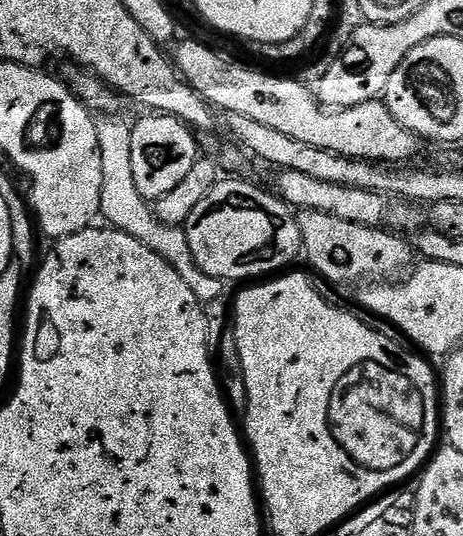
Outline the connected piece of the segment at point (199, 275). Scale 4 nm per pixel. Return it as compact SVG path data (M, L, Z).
M102 115L94 123L100 147L100 167L104 171L104 183L100 187L100 207L106 211L110 209L110 205L118 205L117 224L127 233L140 235L140 240L173 267L176 275L184 279L184 283L188 283L192 295L196 295L203 306L210 307L213 301L221 299L224 283L219 277L200 271L196 259L192 259L192 247L188 247L185 228L163 225L155 217L153 208L142 200L140 191L136 191L136 179L132 179L132 128L120 118L118 115Z

